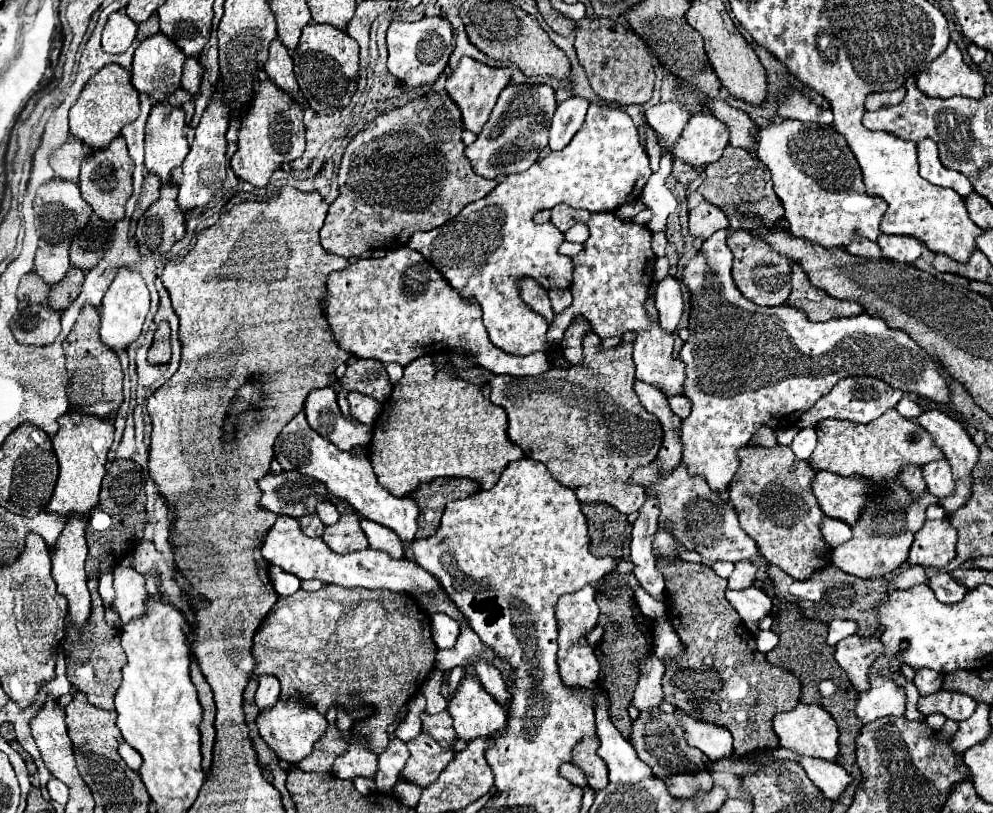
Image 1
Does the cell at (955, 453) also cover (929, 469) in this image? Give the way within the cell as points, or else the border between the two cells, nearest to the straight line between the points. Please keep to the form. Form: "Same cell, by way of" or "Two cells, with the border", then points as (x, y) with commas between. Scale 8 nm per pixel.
Two cells, with the border (939, 499), (953, 496), (957, 490), (952, 467), (948, 460), (945, 459)

